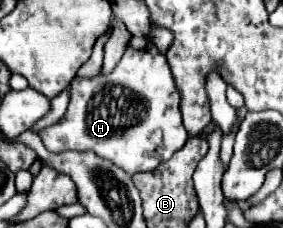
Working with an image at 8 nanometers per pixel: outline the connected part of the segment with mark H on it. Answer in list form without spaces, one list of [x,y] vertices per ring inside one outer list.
[[[138,39],[128,43],[124,57],[110,75],[98,75],[94,79],[74,79],[66,115],[56,125],[44,129],[40,137],[50,153],[94,151],[98,157],[114,163],[116,167],[122,167],[122,171],[126,171],[128,175],[152,171],[162,161],[168,161],[178,149],[182,149],[182,145],[188,139],[188,133],[182,125],[180,101],[182,95],[174,85],[174,77],[166,55],[162,55],[152,41]]]

